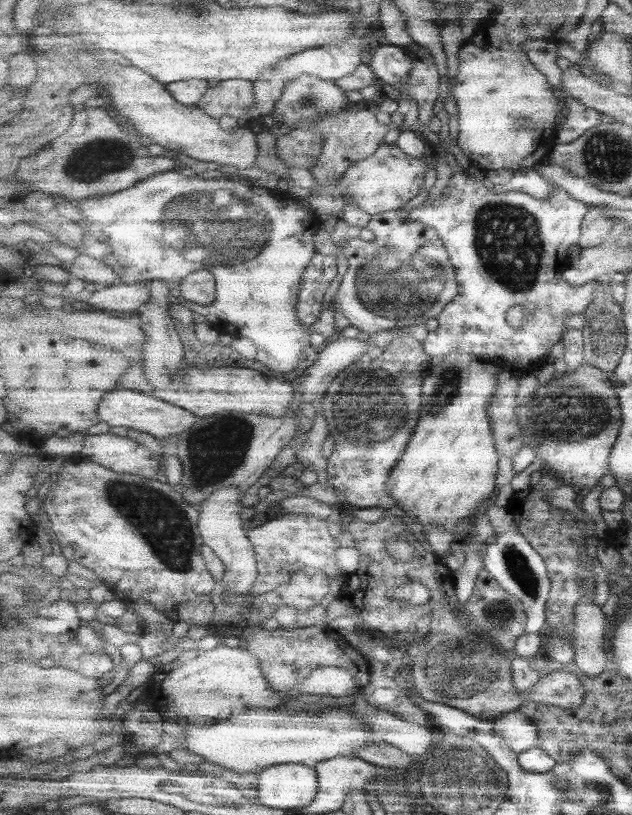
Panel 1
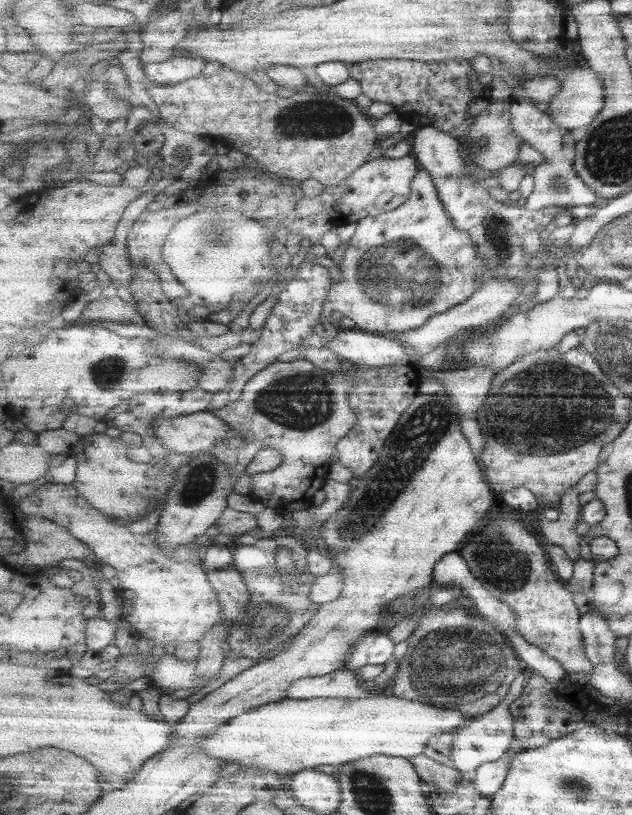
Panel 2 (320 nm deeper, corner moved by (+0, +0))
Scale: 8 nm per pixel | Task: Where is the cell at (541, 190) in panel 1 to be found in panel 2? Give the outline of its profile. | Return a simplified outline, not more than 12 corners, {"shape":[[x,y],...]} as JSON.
{"shape":[[521,98],[515,134],[545,157],[526,207],[593,207],[599,196],[565,159],[562,130]]}

